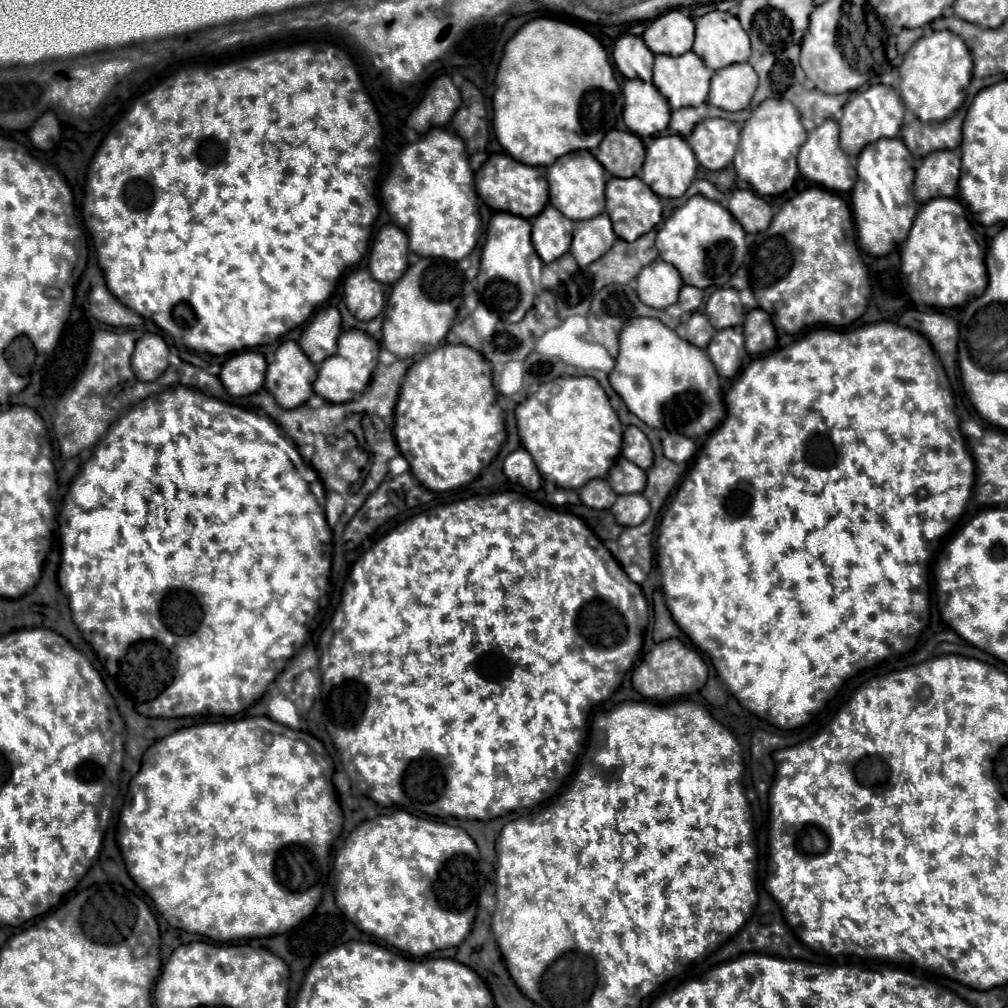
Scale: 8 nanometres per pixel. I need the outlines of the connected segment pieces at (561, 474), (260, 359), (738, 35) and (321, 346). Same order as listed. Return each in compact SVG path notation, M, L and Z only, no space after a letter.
M558 377L540 385L540 389L534 395L530 395L524 403L516 407L516 423L520 441L536 461L542 479L552 481L554 485L564 489L578 489L590 479L606 477L608 469L620 455L624 427L618 421L614 409L610 407L604 389L594 377Z
M242 351L232 355L220 371L220 381L234 397L246 397L262 389L266 359L256 351Z
M710 11L694 19L695 38L692 51L710 69L722 69L732 63L748 61L750 39L740 21L726 11Z
M322 307L316 311L300 337L300 347L314 363L322 363L336 353L336 341L342 331L342 317L336 307Z

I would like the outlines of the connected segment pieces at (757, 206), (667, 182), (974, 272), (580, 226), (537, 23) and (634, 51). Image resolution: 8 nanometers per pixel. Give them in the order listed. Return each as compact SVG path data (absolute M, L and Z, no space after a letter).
M750 189L732 191L728 211L738 219L746 233L766 231L774 216L771 205Z
M660 135L646 149L642 181L648 187L652 187L652 191L660 197L672 197L672 199L682 197L696 177L696 167L698 167L698 161L696 161L692 149L688 147L688 143L684 141L684 137L680 137L680 135Z
M936 197L924 203L914 219L908 239L902 243L902 273L930 307L960 307L984 293L988 285L985 264L986 243L981 246L966 218L965 208L956 199Z
M602 213L594 219L576 223L570 253L574 255L580 267L586 267L588 263L594 263L606 251L610 251L614 241L616 241L616 235L612 231L612 223L608 215Z
M538 17L524 23L504 45L504 55L494 77L494 133L498 143L524 165L548 167L560 155L594 149L602 137L616 127L622 113L620 87L614 81L614 69L608 61L606 49L582 27L560 19Z
M622 35L614 43L612 51L614 63L618 71L628 79L644 79L652 81L652 61L654 53L648 51L642 37L636 35Z

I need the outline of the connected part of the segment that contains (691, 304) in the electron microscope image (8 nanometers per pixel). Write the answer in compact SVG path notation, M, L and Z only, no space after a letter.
M684 285L680 289L680 299L678 299L678 307L682 311L696 311L700 305L702 305L702 299L704 299L704 293L702 289L698 287L690 287L690 285Z

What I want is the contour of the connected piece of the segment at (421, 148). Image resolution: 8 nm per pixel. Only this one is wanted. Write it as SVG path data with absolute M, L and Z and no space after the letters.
M442 127L430 129L420 141L405 145L396 165L392 167L388 179L380 187L380 197L394 225L398 225L410 241L410 251L420 257L442 257L450 261L460 261L472 253L480 237L480 213L476 209L476 189L474 189L474 173L468 165L468 153L462 139L454 133L448 133Z

